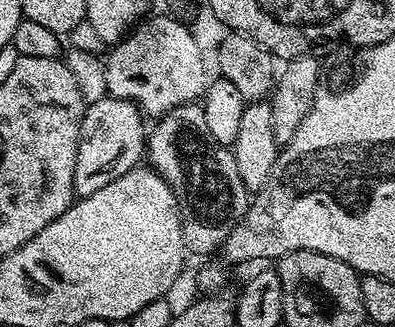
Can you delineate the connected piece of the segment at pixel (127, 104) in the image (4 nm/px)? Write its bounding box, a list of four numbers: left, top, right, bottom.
[74,96,148,198]

